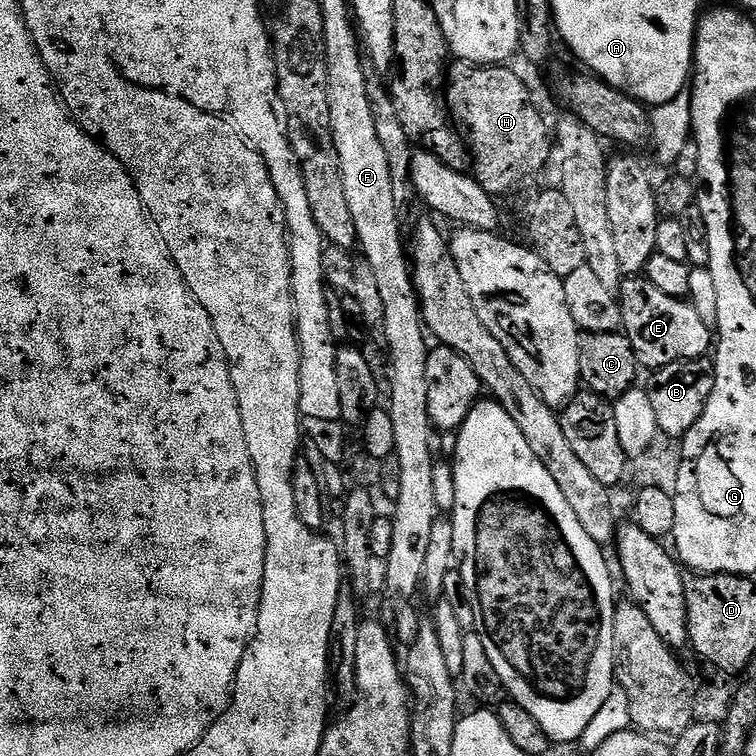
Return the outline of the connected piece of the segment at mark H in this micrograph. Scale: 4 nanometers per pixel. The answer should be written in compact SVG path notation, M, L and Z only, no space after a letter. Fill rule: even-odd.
M456 60L453 65L453 68L450 69L451 67L449 67L446 72L446 82L448 80L448 100L446 96L447 111L450 113L451 119L455 121L455 123L459 125L459 127L463 129L463 131L467 133L468 136L469 134L472 135L472 138L470 137L470 151L472 154L472 162L474 165L474 175L476 181L482 187L484 187L489 192L489 194L493 196L493 198L500 198L500 195L502 195L503 192L510 191L511 188L515 186L515 184L522 183L523 180L527 178L527 176L538 175L539 172L547 166L548 159L550 159L551 156L553 159L554 140L550 135L550 124L547 124L547 122L544 121L543 114L540 113L534 105L532 105L532 96L530 93L528 93L528 88L526 85L524 85L523 78L520 77L518 73L511 72L511 70L508 69L508 66L473 66L466 60Z

